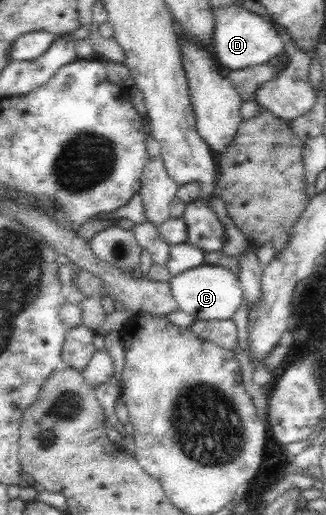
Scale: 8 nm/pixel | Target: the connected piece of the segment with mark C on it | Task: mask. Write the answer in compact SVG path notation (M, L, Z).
M202 264L196 269L170 276L168 280L179 309L194 316L195 321L231 320L238 308L243 308L243 290L239 277L226 266Z

